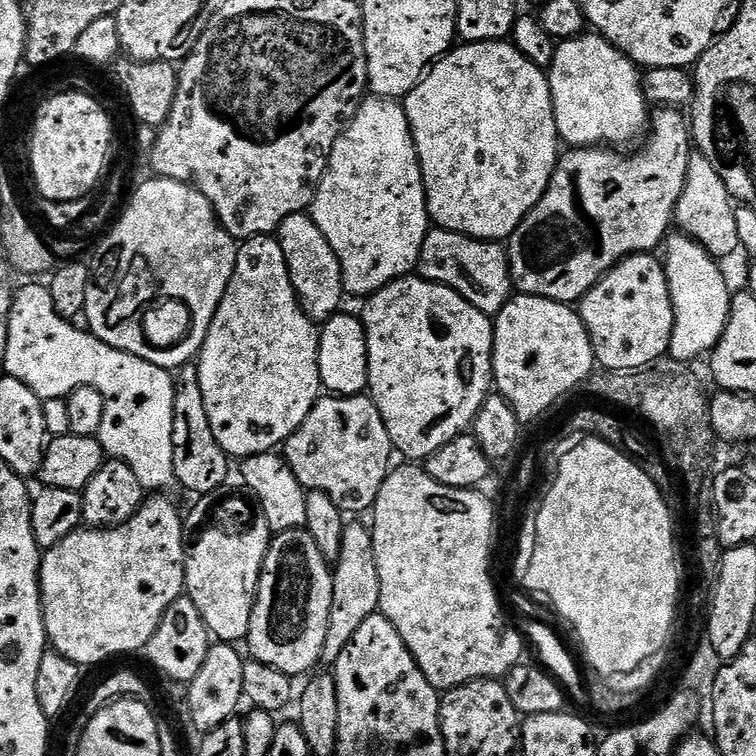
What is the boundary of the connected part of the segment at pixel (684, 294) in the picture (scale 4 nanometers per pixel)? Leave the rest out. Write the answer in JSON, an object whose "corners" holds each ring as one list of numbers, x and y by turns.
{"corners":[[683,234,667,237,668,260,666,271,676,310,676,322,672,331,672,341,668,347,671,359,676,362,707,357,724,337,724,327,732,313,733,293,728,292,728,280,717,261,701,244]]}

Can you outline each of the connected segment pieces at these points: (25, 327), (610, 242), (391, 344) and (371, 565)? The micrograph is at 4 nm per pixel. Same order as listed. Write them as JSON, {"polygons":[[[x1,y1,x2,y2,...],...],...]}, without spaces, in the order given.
{"polygons":[[[28,282,24,289,22,287,15,293,12,313,8,322,8,354,2,362,2,368,7,375,18,378,18,382,26,382,26,386,30,386,30,390,34,390,34,394,38,394,41,400,45,402,63,401,75,388,93,388,98,390,104,396,104,426,98,437,101,446,104,447,105,453,111,459,126,462,126,466,130,466,130,470,134,470,134,475,138,478,138,482,142,482,142,486,152,494,160,494,177,483,174,468,174,420,175,420,175,398,177,384,173,373,167,368,159,368,154,366,154,362,146,362,142,358,138,358,129,352,118,350,114,346,110,346,106,342,102,342,98,337,92,335,91,331,85,330,83,327,75,328,77,325,70,320,64,320,54,310,54,302,52,295,47,287,40,282]],[[664,106,657,112,660,113,657,116,655,113,650,120,648,145,633,156,623,156,620,153,623,151,608,146,578,148,561,155,544,197,506,244,512,283,523,295,575,305,620,261,630,256,655,253,655,248,665,243,670,232,668,227,674,224,676,204,688,182,694,141,689,117,681,109]],[[416,274,393,280,367,297,365,304,362,319,368,335,367,391,378,406,378,414,382,414,382,422,386,422,393,449,409,461,423,462,475,425,480,407,493,391,493,321,454,289]],[[349,523,342,538,340,559,332,573,332,617,326,638,323,659,335,662,346,650,350,638,366,622,366,618,377,615,380,606,380,579,378,558,374,558,374,542,371,527]]]}

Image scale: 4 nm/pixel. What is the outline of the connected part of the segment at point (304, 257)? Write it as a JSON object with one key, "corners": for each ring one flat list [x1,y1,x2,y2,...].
{"corners":[[299,212,282,222,278,229,278,239,286,258,286,266,290,270,296,297,300,299,305,314,314,322,323,322,337,315,341,311,340,303,346,300,346,293,340,263,330,242,326,242,326,234,318,230,311,215]]}

